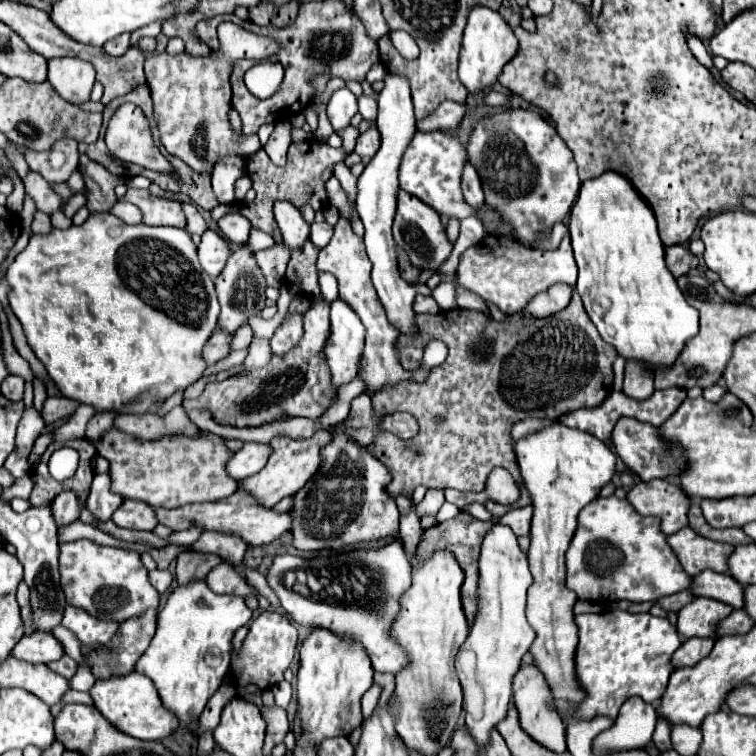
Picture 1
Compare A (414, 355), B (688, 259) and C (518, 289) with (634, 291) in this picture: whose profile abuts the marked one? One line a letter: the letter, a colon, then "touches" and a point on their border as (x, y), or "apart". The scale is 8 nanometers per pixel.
A: touches (593, 322)
B: touches (667, 265)
C: touches (576, 265)

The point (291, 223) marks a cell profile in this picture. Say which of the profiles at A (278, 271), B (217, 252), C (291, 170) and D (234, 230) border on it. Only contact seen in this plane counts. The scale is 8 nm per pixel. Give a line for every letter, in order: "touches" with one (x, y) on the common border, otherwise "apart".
A: touches (286, 247)
B: apart
C: touches (286, 201)
D: apart

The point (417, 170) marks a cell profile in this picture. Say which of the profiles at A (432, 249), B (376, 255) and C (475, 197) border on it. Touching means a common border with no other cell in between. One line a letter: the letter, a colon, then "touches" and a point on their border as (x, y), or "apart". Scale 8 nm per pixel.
A: touches (421, 200)
B: touches (401, 159)
C: touches (462, 190)

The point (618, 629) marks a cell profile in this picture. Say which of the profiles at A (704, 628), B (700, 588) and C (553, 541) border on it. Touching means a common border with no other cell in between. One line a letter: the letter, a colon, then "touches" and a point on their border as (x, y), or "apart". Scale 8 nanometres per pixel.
A: touches (678, 632)
B: apart
C: touches (574, 669)

